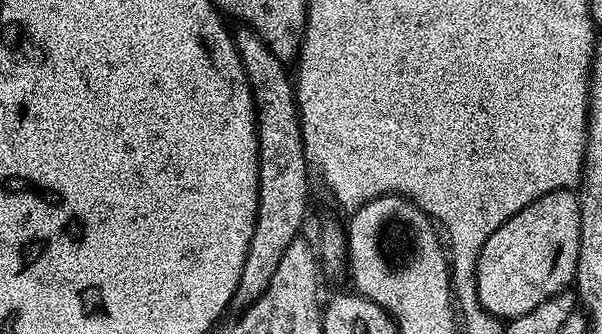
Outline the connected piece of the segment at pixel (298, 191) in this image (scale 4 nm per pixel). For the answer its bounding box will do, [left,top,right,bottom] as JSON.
[232,28,311,308]

